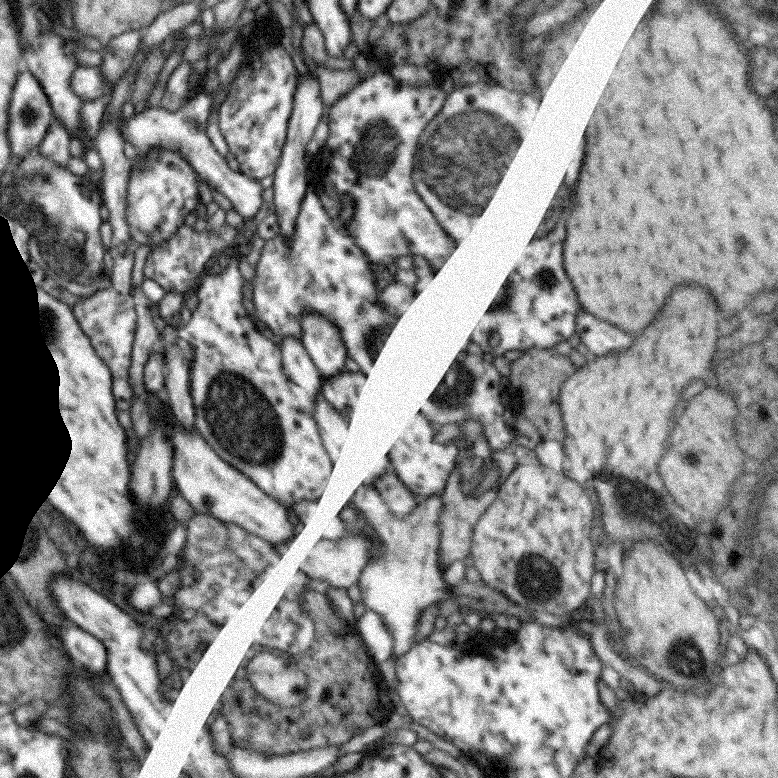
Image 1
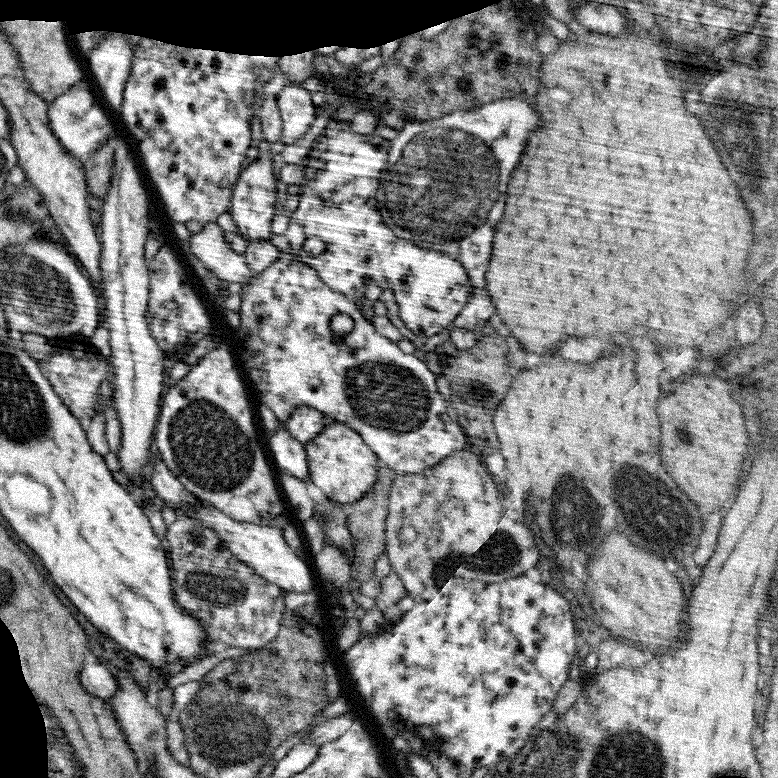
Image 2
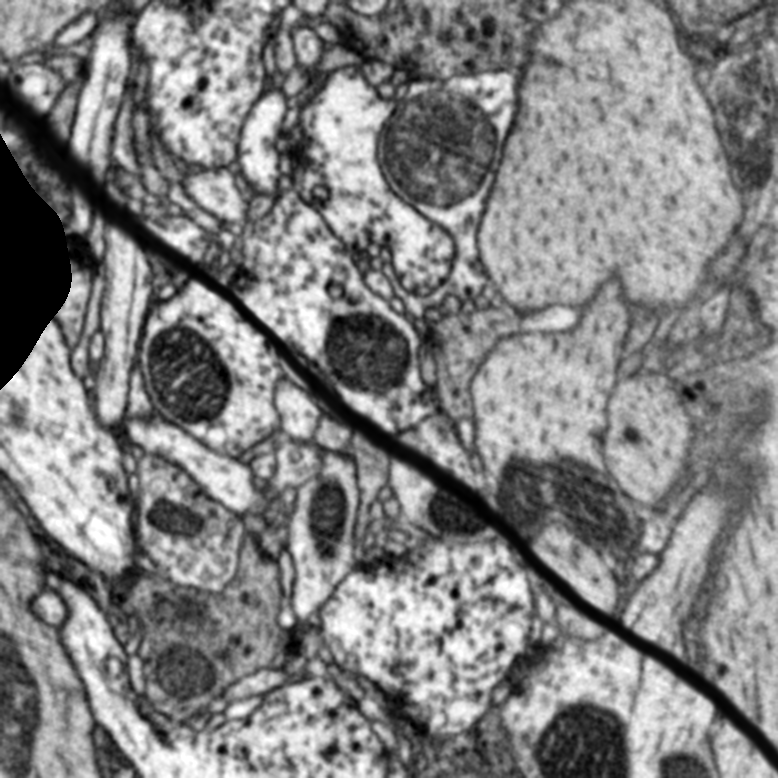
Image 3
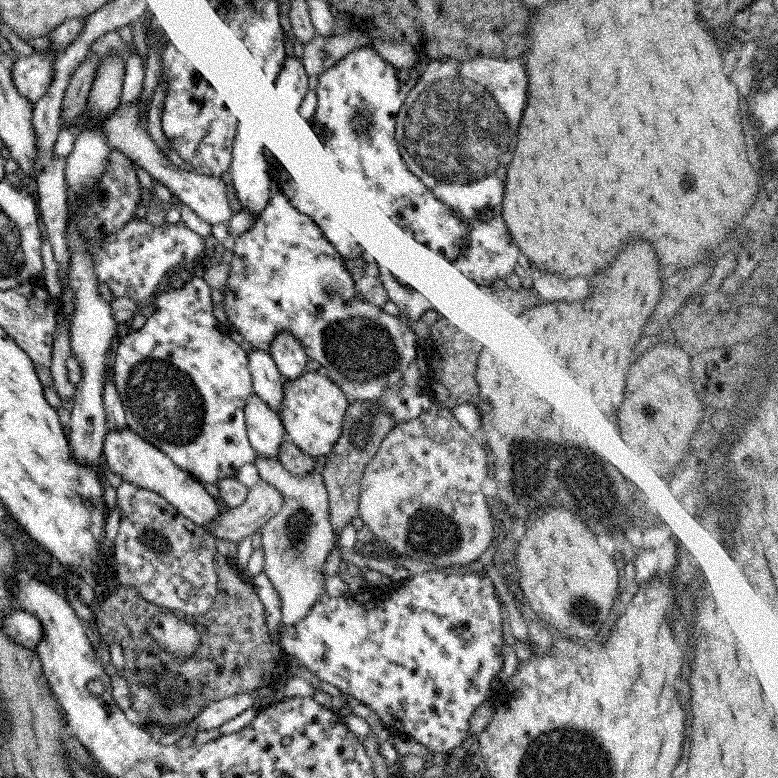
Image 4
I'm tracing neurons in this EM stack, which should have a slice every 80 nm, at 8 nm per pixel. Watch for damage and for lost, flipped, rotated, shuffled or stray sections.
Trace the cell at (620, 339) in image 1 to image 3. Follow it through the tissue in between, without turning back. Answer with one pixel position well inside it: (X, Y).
(555, 319)

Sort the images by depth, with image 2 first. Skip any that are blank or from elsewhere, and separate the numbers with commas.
2, 3, 4, 1

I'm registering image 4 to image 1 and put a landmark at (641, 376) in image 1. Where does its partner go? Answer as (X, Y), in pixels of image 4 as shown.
(591, 317)

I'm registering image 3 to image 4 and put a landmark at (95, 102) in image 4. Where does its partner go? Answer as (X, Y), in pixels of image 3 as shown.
(92, 111)

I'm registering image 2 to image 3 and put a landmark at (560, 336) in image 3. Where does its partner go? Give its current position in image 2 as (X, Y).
(580, 361)

